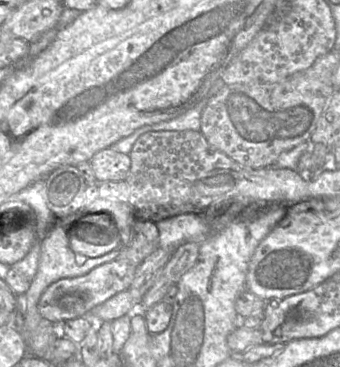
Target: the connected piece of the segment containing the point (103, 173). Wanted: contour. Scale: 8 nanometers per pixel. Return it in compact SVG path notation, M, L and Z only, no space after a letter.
M113 147L99 150L89 162L97 182L125 181L131 165L129 154Z

